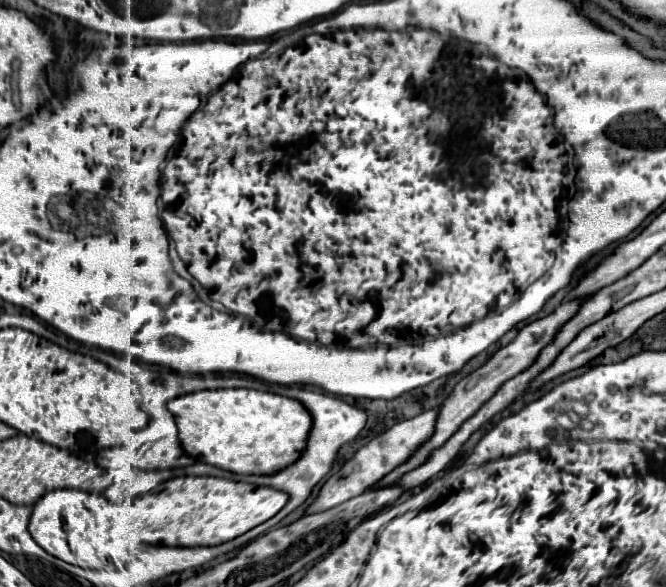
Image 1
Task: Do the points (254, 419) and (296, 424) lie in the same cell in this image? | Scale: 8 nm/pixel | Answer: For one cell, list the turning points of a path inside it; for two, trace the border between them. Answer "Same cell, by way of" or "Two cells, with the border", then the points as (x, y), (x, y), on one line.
Same cell, by way of (276, 423)

